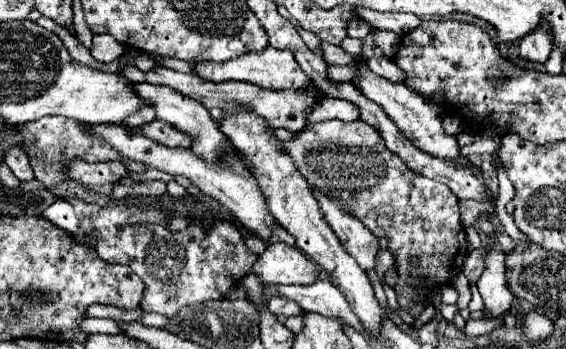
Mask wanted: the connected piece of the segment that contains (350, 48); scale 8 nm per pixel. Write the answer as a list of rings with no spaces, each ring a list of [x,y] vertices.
[[[346,37],[346,39],[342,41],[342,49],[344,49],[346,53],[350,53],[352,57],[358,57],[362,51],[362,41],[360,41],[360,39],[352,39],[352,37]]]

